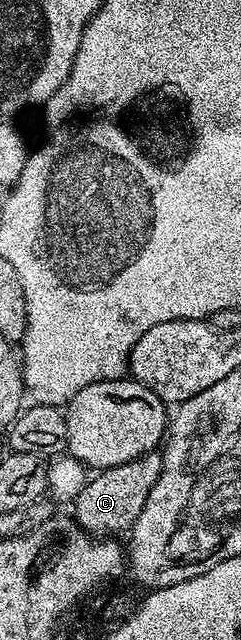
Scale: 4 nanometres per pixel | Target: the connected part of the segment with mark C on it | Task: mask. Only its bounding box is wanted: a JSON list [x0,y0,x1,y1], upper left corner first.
[74,450,163,537]

